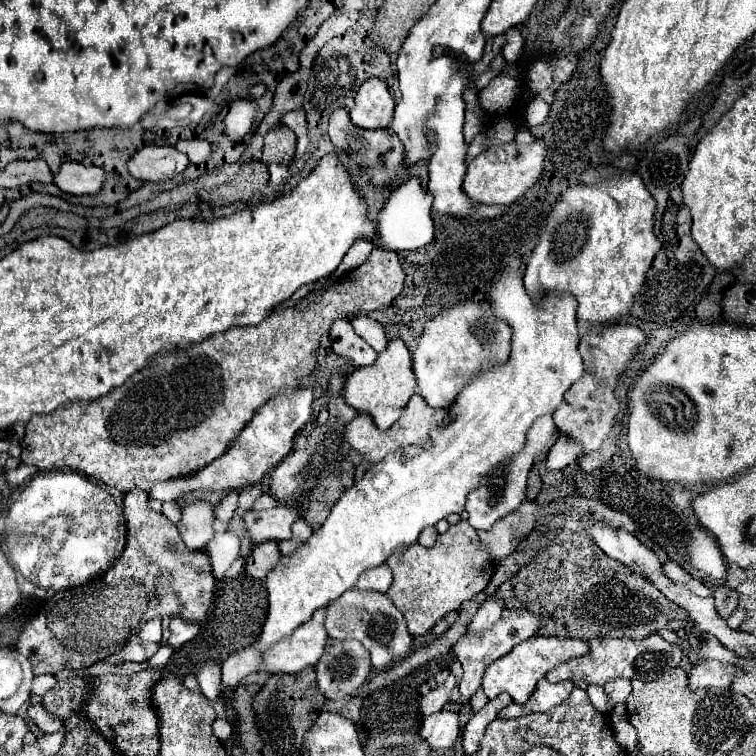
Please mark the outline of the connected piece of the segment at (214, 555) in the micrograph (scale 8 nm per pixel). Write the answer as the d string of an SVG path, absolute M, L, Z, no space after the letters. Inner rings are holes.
M224 531L220 535L214 535L210 543L206 545L206 553L210 557L212 575L216 579L222 579L226 569L234 563L240 551L240 539L232 531Z

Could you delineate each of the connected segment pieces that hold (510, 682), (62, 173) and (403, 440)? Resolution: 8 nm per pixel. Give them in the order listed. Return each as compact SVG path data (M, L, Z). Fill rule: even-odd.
M530 637L522 643L518 643L510 653L506 653L504 657L500 657L498 661L494 661L482 679L482 689L488 695L488 699L498 697L502 691L508 691L510 697L518 703L524 705L528 701L528 697L534 693L538 679L542 679L550 669L554 669L556 665L574 659L574 657L582 657L584 653L588 653L588 643L580 641L580 639L560 639L560 637Z
M66 161L54 177L54 183L70 195L98 195L104 185L104 169L84 165L78 161Z
M412 395L410 401L408 401L408 405L404 407L404 411L402 411L402 415L400 415L400 419L398 419L390 429L378 431L378 429L374 427L372 419L370 419L368 415L360 413L360 415L356 415L356 417L352 419L352 423L348 423L344 435L346 435L346 441L352 445L352 449L358 451L358 453L364 457L364 461L368 461L368 463L378 463L378 461L382 461L382 459L386 457L386 453L398 451L398 449L404 449L404 447L410 447L410 445L416 445L416 447L422 447L422 449L432 447L430 431L432 431L434 427L444 425L444 423L446 423L446 421L444 421L446 417L448 417L448 409L432 409L420 395Z

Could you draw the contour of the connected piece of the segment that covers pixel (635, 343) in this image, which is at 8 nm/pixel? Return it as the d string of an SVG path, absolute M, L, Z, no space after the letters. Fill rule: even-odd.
M577 307L577 324L580 336L580 355L584 359L584 375L566 391L564 395L564 401L562 405L558 407L558 411L552 415L554 417L554 423L556 427L562 431L562 433L568 433L568 435L574 435L582 447L584 447L584 453L592 453L596 451L602 441L608 437L610 429L612 429L612 423L614 423L614 417L618 413L618 401L614 397L614 389L616 389L616 383L620 379L620 375L624 373L626 365L632 361L636 349L640 345L646 343L646 333L632 324L622 323L602 323L602 325L592 325L592 323L586 323L586 321L578 321L578 307Z

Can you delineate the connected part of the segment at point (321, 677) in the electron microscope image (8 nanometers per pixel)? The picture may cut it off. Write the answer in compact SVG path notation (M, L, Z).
M328 639L326 653L316 665L318 687L328 699L354 695L370 677L372 663L360 641Z

